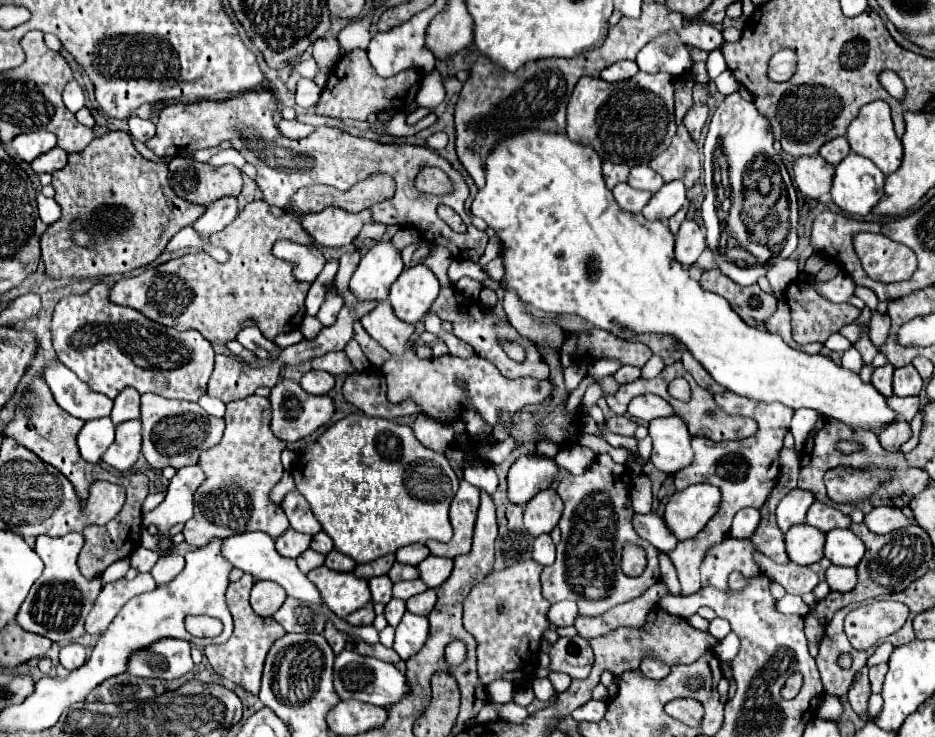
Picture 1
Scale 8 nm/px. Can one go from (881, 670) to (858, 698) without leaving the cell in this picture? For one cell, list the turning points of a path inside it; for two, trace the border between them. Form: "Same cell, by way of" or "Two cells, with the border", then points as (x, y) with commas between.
Two cells, with the border (868, 668), (868, 675), (870, 678), (872, 693)

